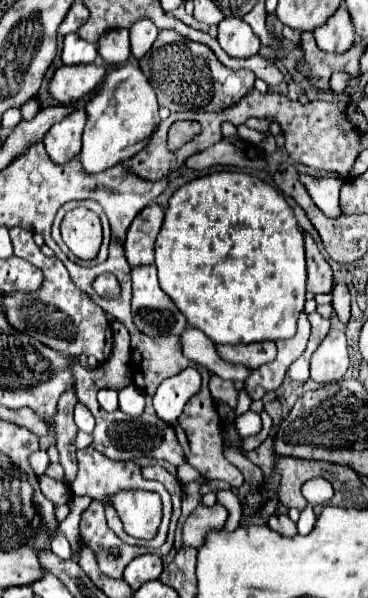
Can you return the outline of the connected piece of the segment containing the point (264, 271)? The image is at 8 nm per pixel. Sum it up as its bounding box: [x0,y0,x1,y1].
[156,171,306,345]

